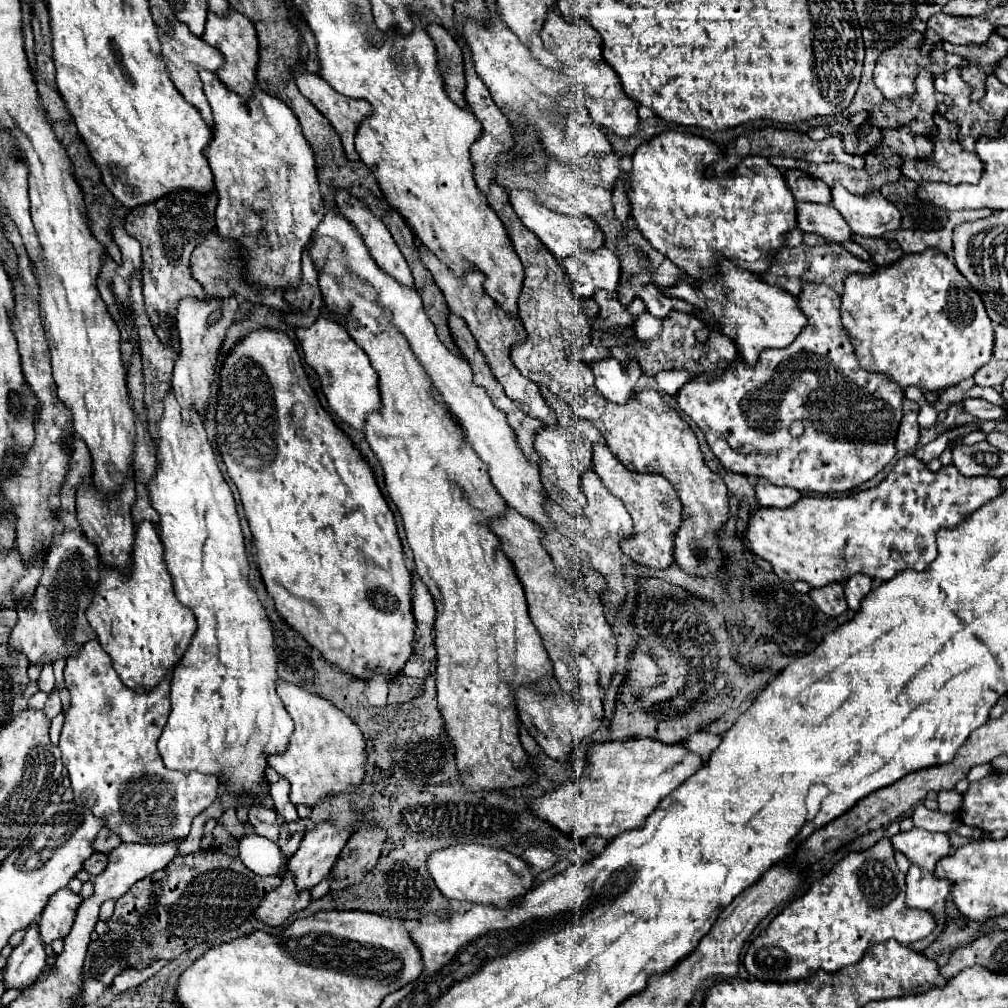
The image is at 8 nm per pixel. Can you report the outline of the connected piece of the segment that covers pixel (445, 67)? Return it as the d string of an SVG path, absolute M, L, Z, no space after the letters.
M428 25L426 27L430 39L434 41L436 55L438 55L438 69L444 79L444 89L450 95L450 99L458 105L468 109L468 103L464 99L464 65L462 65L462 49L452 37L452 33L440 25Z

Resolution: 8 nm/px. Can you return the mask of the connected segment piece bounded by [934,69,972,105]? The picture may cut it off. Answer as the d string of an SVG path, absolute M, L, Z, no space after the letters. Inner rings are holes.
M950 69L948 73L938 75L934 79L934 85L936 85L936 91L950 95L954 99L954 105L966 103L970 99L970 93L972 93L970 85L966 85L966 81L960 77L958 69ZM962 99L966 99L966 101L962 101Z

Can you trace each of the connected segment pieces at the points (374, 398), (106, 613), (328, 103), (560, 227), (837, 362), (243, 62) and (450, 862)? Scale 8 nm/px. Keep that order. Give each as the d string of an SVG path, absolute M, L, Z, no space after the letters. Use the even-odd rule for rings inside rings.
M318 317L310 329L296 329L296 335L300 339L306 363L320 377L322 391L328 399L330 409L334 409L334 413L354 429L364 429L366 413L376 411L380 405L378 377L368 361L368 355L360 349L358 359L358 345L350 339L339 322L328 317Z
M148 521L136 527L130 571L130 575L124 575L100 565L100 583L86 615L102 649L112 657L112 665L122 683L128 689L144 693L166 679L182 661L196 633L196 619L174 595L172 577L162 557L162 541L158 541L158 531Z
M296 75L296 85L306 95L306 99L310 99L312 105L318 107L320 113L330 121L330 125L342 139L346 157L350 161L358 161L358 153L354 149L354 135L358 131L360 121L370 117L370 105L362 99L350 99L346 95L336 93L318 75Z
M510 191L510 203L514 211L518 213L520 221L538 237L542 237L542 243L550 249L550 253L558 259L578 255L582 251L594 251L604 245L604 233L598 229L598 225L590 217L570 217L570 215L560 215L536 201L528 191Z
M806 283L802 285L802 293L798 295L798 303L802 307L802 311L808 317L808 325L804 327L804 331L798 335L798 339L788 345L786 349L766 349L762 351L756 367L748 367L740 357L726 369L726 373L716 375L712 381L708 381L706 377L696 377L690 383L686 383L680 393L678 393L678 405L680 409L694 419L694 423L704 431L706 441L712 449L712 453L716 455L716 459L732 473L740 473L740 475L754 475L754 477L762 477L774 485L788 485L800 491L818 491L818 493L838 493L838 491L846 491L852 487L858 487L862 483L866 483L868 479L872 479L878 471L882 471L896 455L896 447L894 447L894 437L898 433L898 425L902 419L902 389L898 385L894 385L890 379L878 375L878 373L870 373L866 369L862 369L858 365L854 347L850 343L850 337L840 321L840 295L826 287L826 285L814 285L814 283ZM794 421L800 421L804 425L804 433L794 437L790 435L790 425Z
M230 9L228 15L208 13L206 31L204 31L202 39L208 45L216 47L224 57L224 63L218 69L220 81L224 85L228 85L230 89L234 89L238 95L250 97L250 93L256 87L256 67L258 67L258 39L254 33L254 25L242 13L236 13L234 9Z
M454 845L434 851L428 857L428 869L444 897L480 905L494 905L502 909L506 905L512 905L518 897L524 897L524 893L528 893L534 883L532 867L524 859L520 871L520 857L512 855L506 849L488 849L482 845Z

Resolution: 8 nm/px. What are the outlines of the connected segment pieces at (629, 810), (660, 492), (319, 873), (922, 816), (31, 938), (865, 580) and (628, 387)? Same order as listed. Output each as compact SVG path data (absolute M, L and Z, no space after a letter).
M650 737L598 743L590 749L590 765L582 779L566 781L560 789L534 799L532 811L540 819L576 838L596 835L612 841L624 831L640 829L658 803L702 765L704 759L680 743L666 745Z
M594 445L594 471L606 485L606 489L618 497L628 509L634 521L636 537L622 541L622 553L634 563L648 569L666 569L674 563L674 533L682 525L682 503L666 477L654 473L630 473L618 465L616 457L608 451L606 445Z
M326 821L304 835L300 849L288 861L288 869L294 873L294 881L300 891L312 889L328 877L348 837L350 829L338 831L332 821Z
M918 805L916 807L912 819L914 819L914 825L916 827L924 827L928 831L944 831L946 829L944 815L940 811L930 811L924 805Z
M30 925L26 929L24 941L10 953L4 965L4 987L6 989L26 989L26 985L34 983L46 965L44 943L38 935L38 925Z
M858 573L854 577L850 577L850 581L844 583L844 593L846 593L846 601L850 609L860 609L862 599L868 595L868 591L872 589L872 579Z
M604 359L590 363L598 391L610 399L612 403L626 403L634 395L636 381L640 379L642 371L638 369L636 361L630 361L626 367L616 359Z

